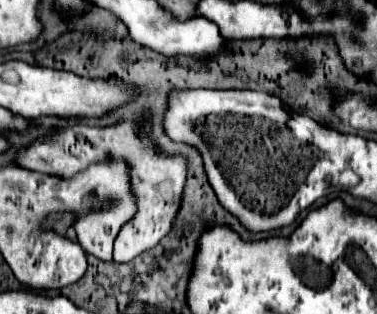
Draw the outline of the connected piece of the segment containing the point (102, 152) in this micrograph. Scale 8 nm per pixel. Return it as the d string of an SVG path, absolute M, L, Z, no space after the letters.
M125 121L117 127L87 127L87 125L65 127L37 139L27 149L17 151L17 155L23 167L51 175L51 177L71 177L87 169L91 163L101 163L109 159L117 159L127 165L133 195L137 201L137 211L133 219L129 219L121 227L115 239L113 259L117 263L131 261L145 249L151 249L169 233L175 213L179 209L179 199L185 187L185 175L187 175L187 159L183 159L181 155L161 155L159 147L153 141L149 141L147 133L135 127L133 121Z

